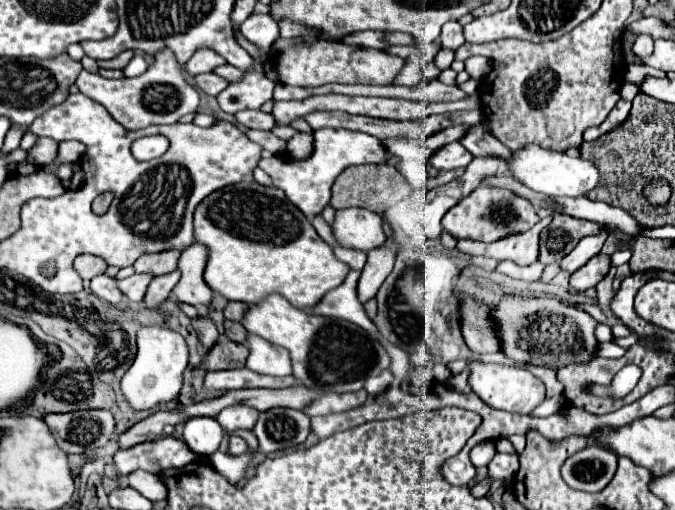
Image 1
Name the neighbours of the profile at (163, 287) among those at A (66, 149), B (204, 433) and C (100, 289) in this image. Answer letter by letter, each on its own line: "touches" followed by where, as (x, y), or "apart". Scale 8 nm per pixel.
A: apart
B: apart
C: apart

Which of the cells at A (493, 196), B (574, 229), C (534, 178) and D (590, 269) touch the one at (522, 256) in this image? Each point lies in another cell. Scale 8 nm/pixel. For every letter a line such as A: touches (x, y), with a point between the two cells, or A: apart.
A: touches (501, 239)
B: touches (539, 239)
C: apart
D: apart

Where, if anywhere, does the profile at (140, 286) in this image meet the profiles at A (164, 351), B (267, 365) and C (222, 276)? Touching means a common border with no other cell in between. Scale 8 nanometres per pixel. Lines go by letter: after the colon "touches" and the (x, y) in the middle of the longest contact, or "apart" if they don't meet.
A: apart
B: apart
C: apart

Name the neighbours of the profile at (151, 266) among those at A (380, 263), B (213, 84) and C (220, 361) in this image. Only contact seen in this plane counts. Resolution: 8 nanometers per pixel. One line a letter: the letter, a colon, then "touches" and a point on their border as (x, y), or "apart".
A: apart
B: apart
C: apart

